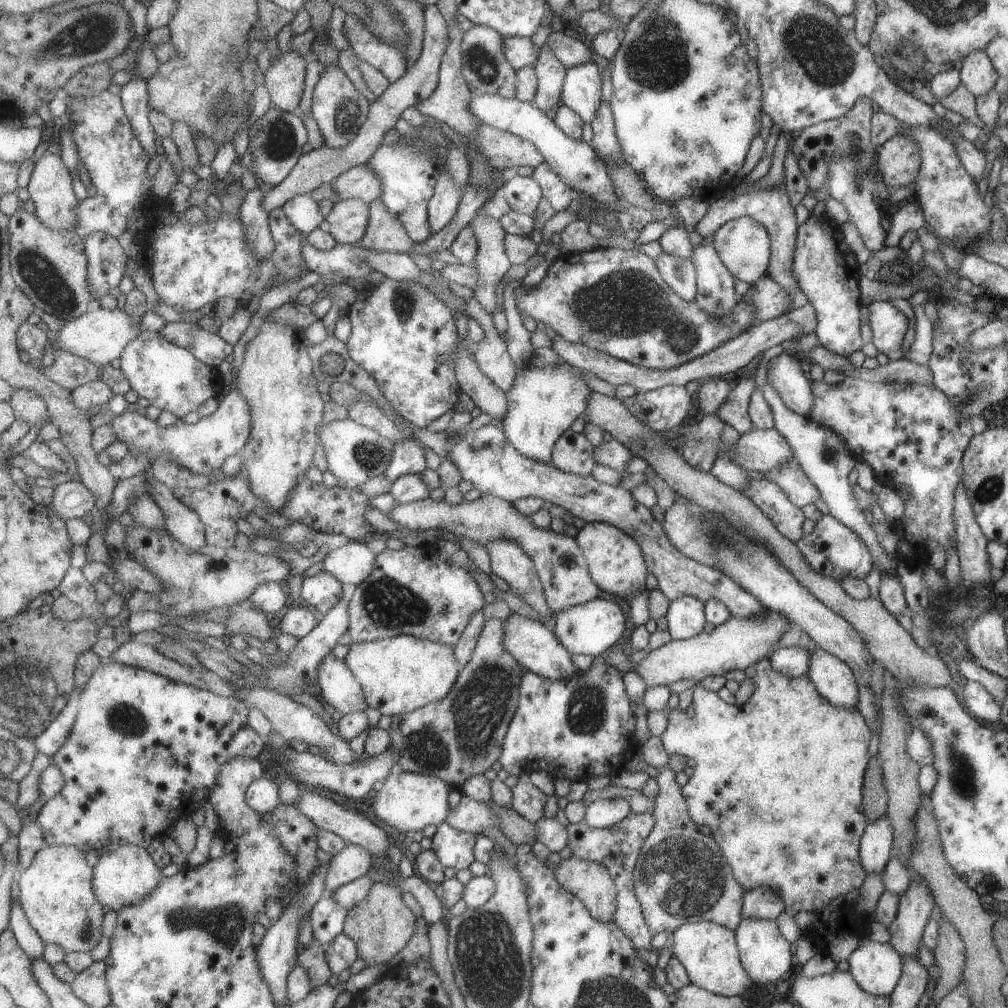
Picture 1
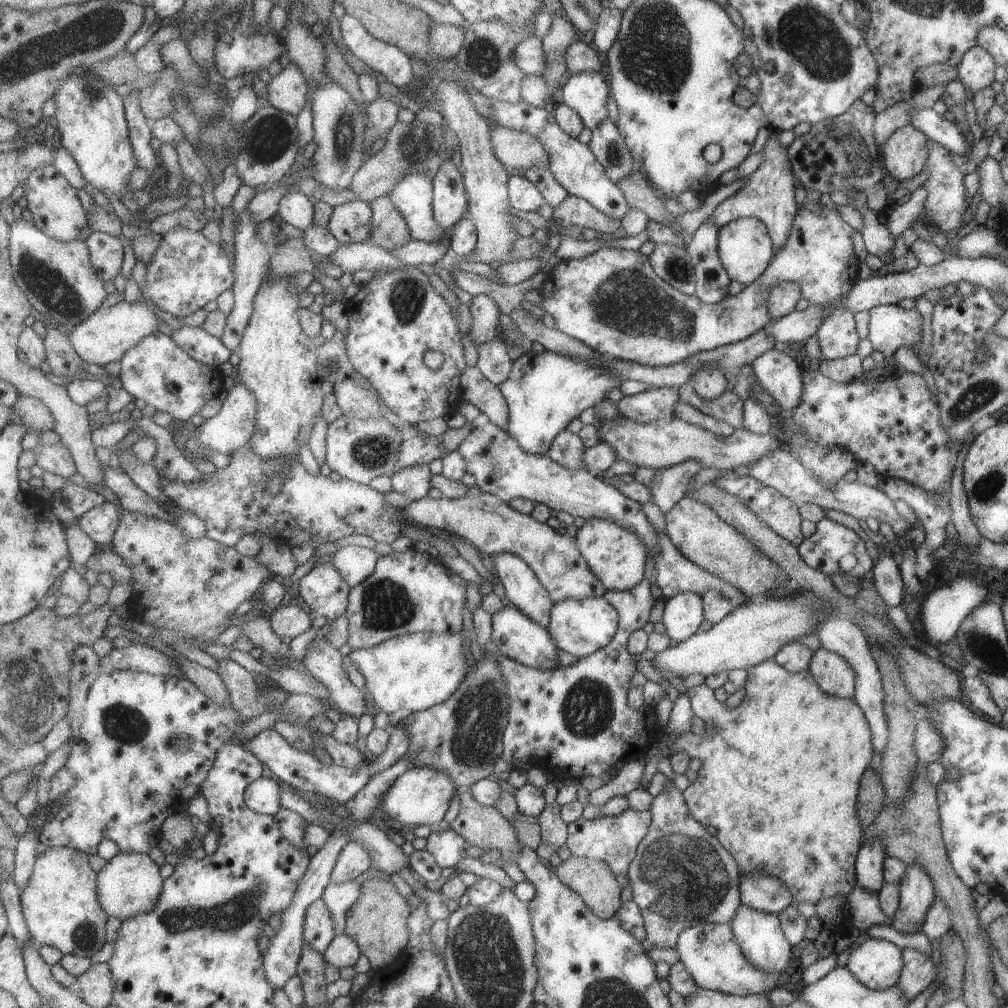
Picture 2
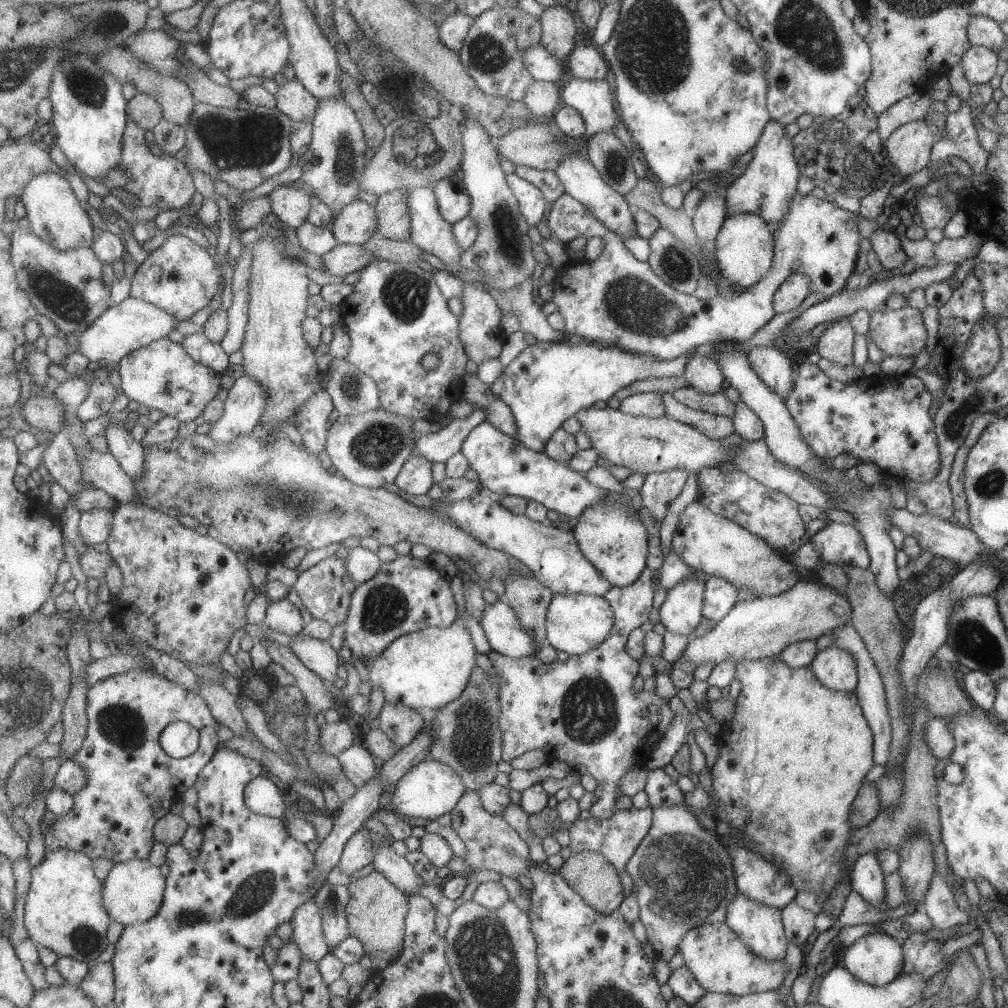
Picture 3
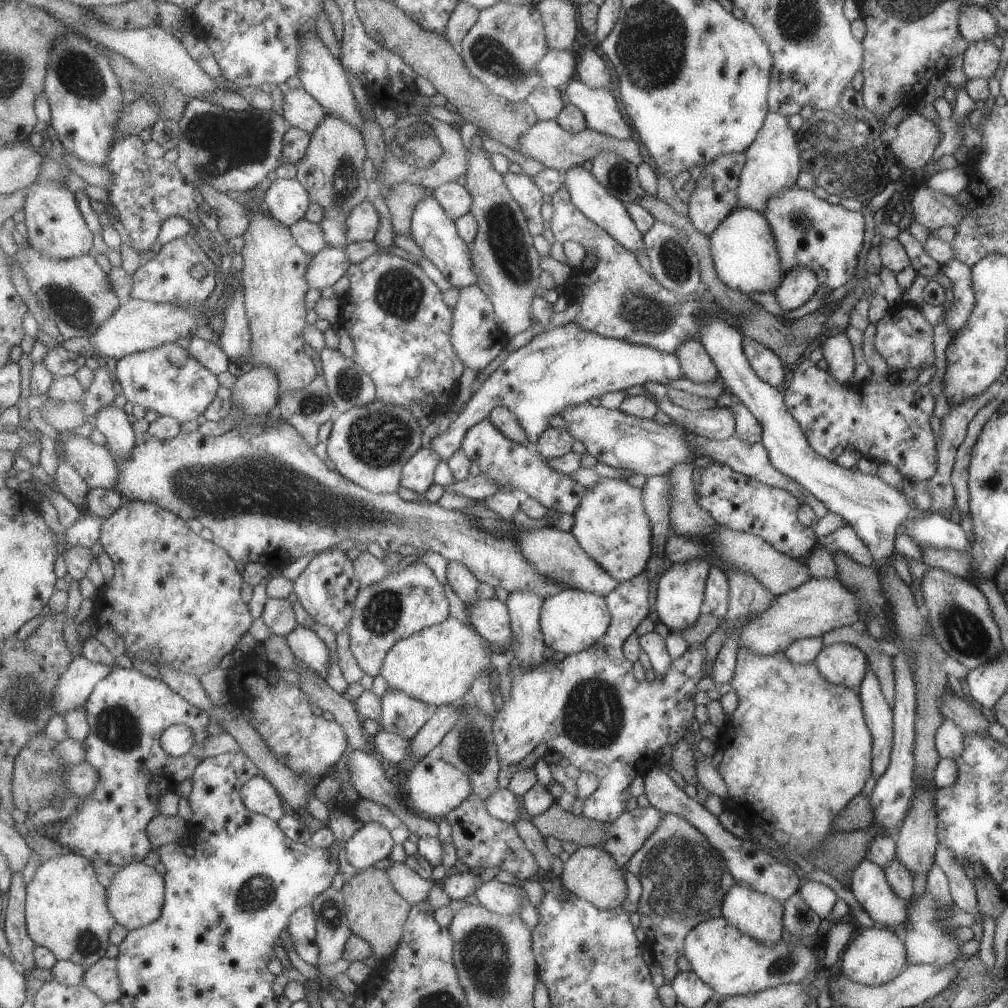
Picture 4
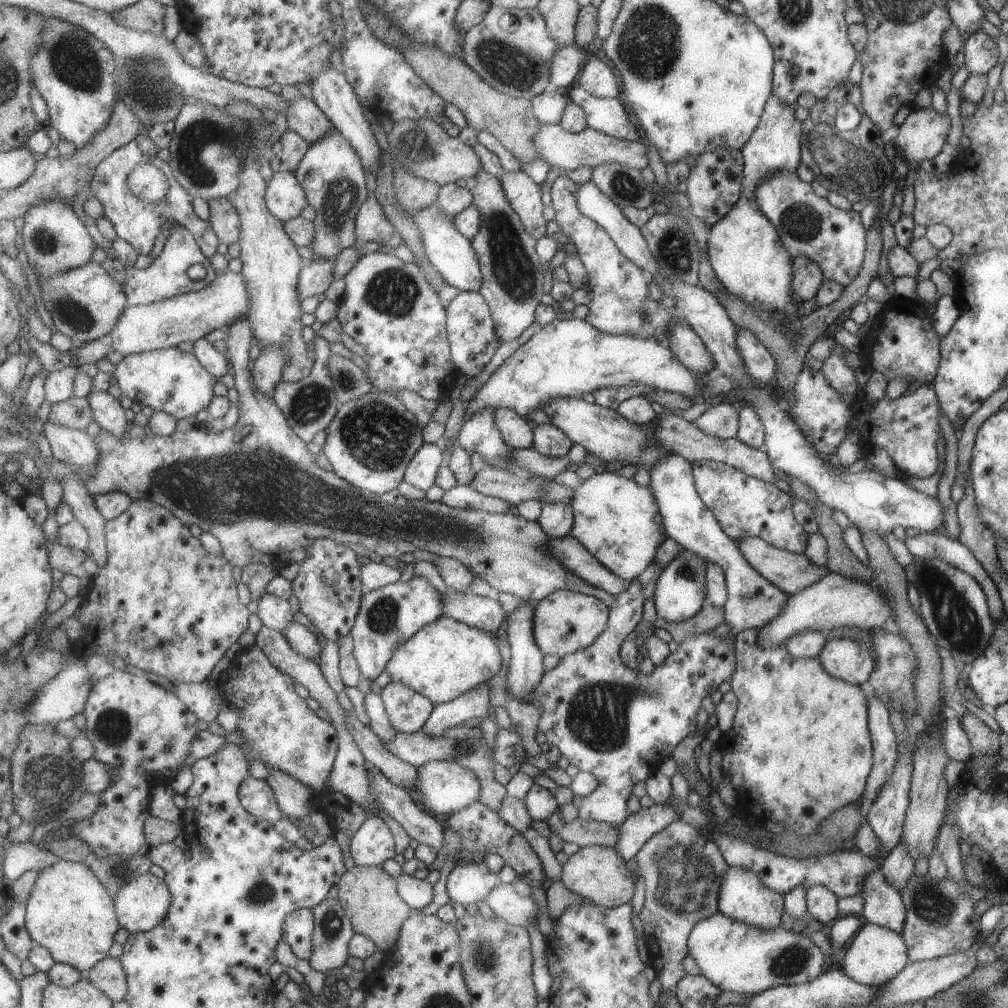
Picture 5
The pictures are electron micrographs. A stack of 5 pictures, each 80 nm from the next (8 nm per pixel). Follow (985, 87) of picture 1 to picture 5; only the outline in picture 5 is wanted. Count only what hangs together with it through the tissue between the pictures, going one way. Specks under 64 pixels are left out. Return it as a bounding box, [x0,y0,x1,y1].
[963,31,997,74]

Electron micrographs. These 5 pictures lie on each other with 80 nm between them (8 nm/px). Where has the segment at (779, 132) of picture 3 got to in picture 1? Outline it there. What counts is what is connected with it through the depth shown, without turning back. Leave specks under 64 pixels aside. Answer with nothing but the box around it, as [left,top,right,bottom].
[695,184,807,308]

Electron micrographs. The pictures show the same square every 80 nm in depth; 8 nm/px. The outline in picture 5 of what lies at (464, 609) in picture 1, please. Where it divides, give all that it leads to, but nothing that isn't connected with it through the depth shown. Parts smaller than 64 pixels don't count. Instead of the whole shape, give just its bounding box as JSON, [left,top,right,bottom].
[352,577,443,680]

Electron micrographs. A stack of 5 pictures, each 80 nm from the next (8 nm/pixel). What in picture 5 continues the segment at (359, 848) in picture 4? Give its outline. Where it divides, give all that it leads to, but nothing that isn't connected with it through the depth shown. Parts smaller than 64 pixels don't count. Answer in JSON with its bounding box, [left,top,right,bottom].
[349,815,397,867]

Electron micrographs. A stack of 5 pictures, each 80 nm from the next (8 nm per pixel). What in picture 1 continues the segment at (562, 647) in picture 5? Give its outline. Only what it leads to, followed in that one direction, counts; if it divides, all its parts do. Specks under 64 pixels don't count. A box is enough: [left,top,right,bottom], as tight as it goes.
[553,598,626,657]

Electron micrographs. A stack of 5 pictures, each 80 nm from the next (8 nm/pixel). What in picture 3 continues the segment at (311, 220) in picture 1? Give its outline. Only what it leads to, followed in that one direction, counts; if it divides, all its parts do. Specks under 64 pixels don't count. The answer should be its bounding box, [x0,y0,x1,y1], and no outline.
[269,183,313,230]

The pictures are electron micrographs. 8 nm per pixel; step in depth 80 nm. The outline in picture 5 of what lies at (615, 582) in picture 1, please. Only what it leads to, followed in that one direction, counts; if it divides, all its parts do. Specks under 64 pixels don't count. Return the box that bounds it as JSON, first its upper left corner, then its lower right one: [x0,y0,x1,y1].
[572,471,664,582]

